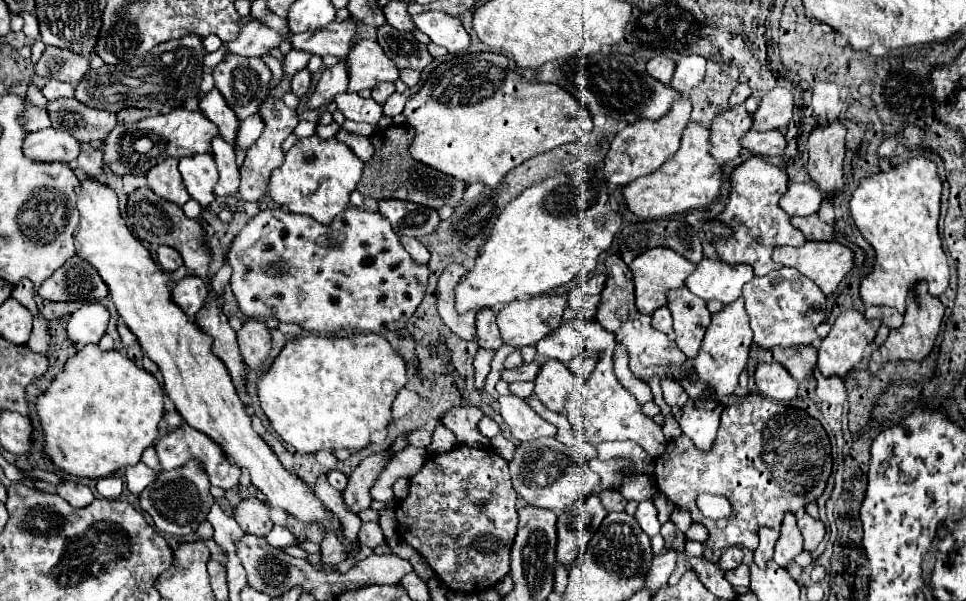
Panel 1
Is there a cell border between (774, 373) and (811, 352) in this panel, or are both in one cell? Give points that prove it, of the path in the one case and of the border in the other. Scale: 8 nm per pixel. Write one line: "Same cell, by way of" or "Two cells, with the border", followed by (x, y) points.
Two cells, with the border (762, 362), (780, 363), (783, 367), (785, 367), (787, 371), (789, 371), (789, 373), (793, 376), (793, 379), (796, 379), (800, 383)

